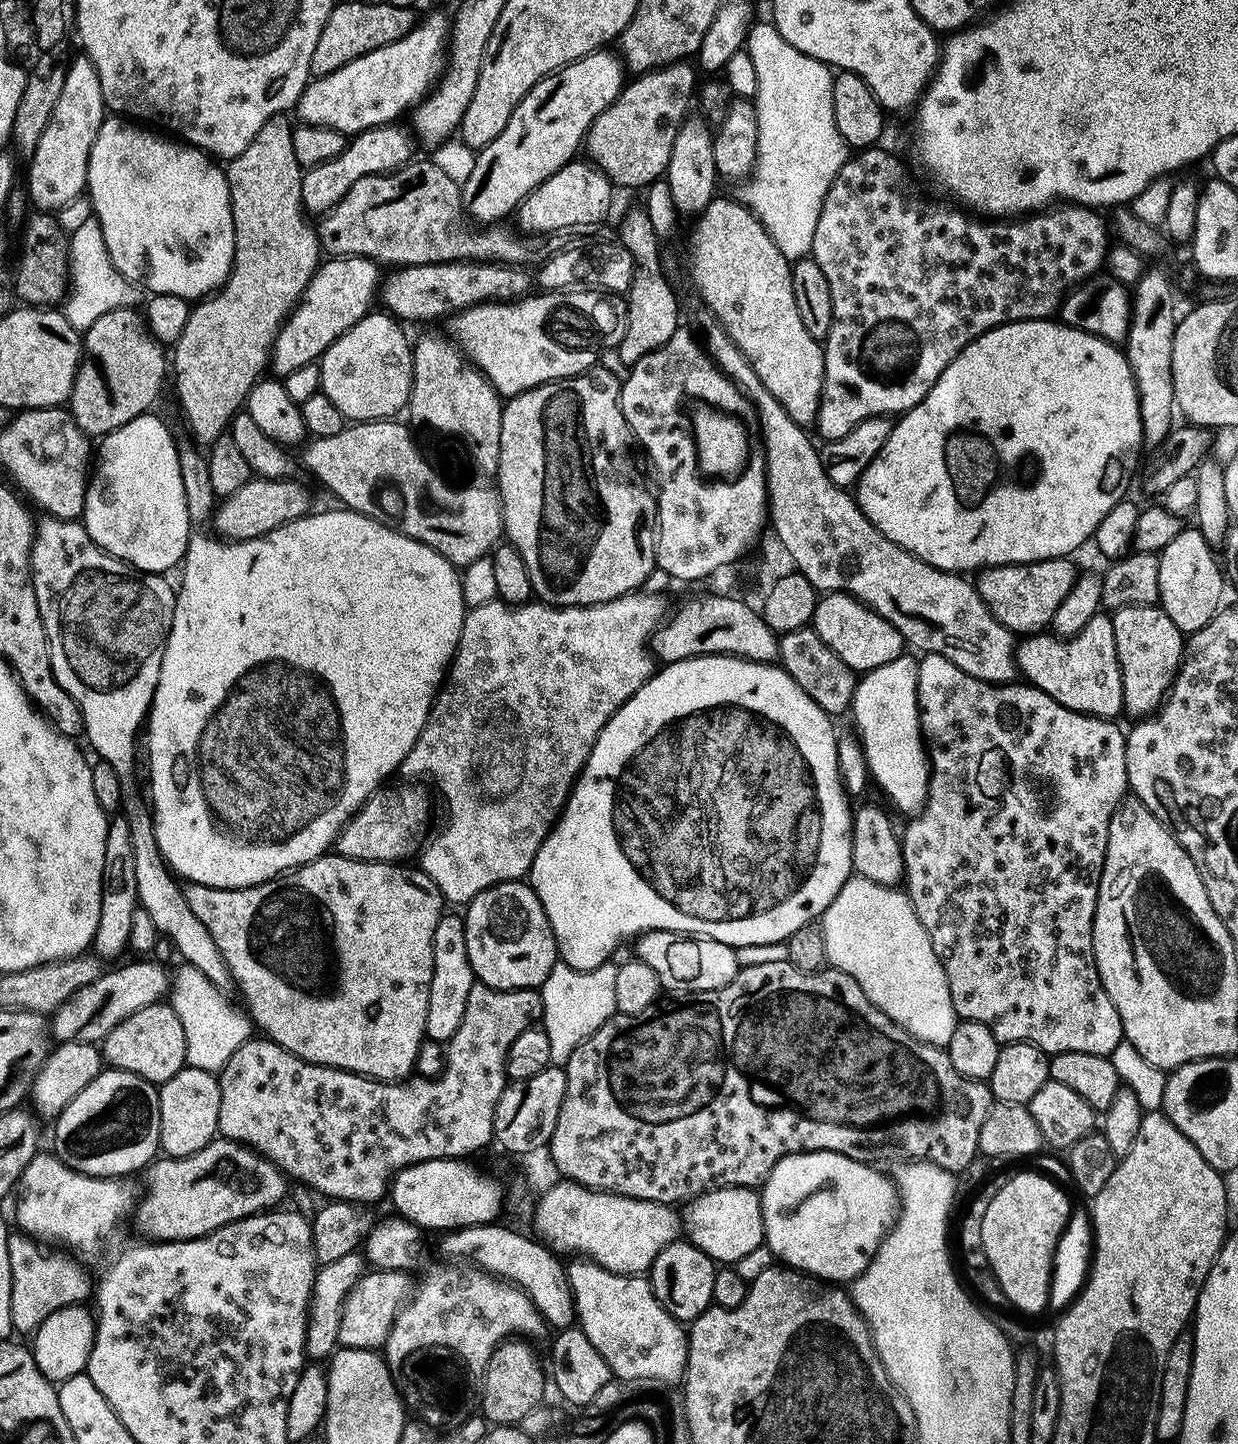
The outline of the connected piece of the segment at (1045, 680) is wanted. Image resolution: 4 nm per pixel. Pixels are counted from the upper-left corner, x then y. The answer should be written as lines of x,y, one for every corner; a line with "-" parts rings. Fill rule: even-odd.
1097,614
1078,635
1064,639
1055,634
1028,634
1015,645
1019,675
1033,688
1041,688
1050,698
1087,716
1116,718
1124,707
1122,674
1114,642
1114,626
1108,614

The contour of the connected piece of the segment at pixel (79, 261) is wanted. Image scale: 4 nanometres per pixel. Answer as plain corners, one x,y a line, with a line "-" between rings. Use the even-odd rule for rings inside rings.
95,217
82,222
78,230
72,232
68,244
68,267
69,267
69,295
65,299
62,311
71,326
79,332
85,332
94,324
95,319
102,318
110,310
137,307
142,298
143,291
135,284
129,283
124,275
110,262
108,251
105,248
101,234
100,223

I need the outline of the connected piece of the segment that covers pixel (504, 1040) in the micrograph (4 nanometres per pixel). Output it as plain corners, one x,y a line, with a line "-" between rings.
479,982
473,983
466,1002
466,1010
462,1014
462,1022
458,1026
456,1033
452,1035
452,1039
447,1041
443,1071
431,1081
432,1088
403,1088
405,1085
400,1082
374,1080
371,1076
361,1076
355,1072
344,1072
341,1068
325,1068
322,1064
308,1064
304,1060
299,1060
294,1053
288,1052
281,1044
277,1044
271,1038
263,1038
264,1040
251,1038
238,1046
236,1052
219,1073
219,1131
227,1139
241,1141
247,1144
248,1147
256,1149
260,1155
267,1156
269,1160
276,1163
276,1167
284,1173
285,1177
292,1179
293,1176
294,1179
301,1180
304,1184
309,1184
314,1191
328,1196
324,1198
331,1198
336,1202
357,1202
356,1200
361,1200
364,1204
370,1203
371,1200
380,1200
383,1196
385,1199
390,1192
390,1178
395,1177
396,1173
401,1172
402,1169
408,1168
412,1164
421,1164
423,1160
468,1158
471,1152
476,1152
479,1148
486,1147
488,1143
490,1145
493,1143
494,1114
498,1106
498,1098
506,1087
504,1063
508,1060
508,1051
514,1042
514,1038
518,1038
518,1034
522,1034
522,1030
529,1027
530,1020
528,1020
528,1015
535,1008
537,1011
540,1007
540,998
535,991
499,992
496,988
487,988
487,986

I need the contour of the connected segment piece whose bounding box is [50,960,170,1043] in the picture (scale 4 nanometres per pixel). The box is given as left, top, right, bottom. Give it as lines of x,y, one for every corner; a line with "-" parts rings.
134,960
124,966
120,966
110,972
105,971
84,987
80,987
71,995
66,1003
63,1003
53,1013
50,1022
51,1037
57,1043
75,1041
100,1012
100,1024
102,1029
108,1030
121,1020
136,1013
138,1010
157,1003
167,995
170,988
170,976
156,962
150,960

